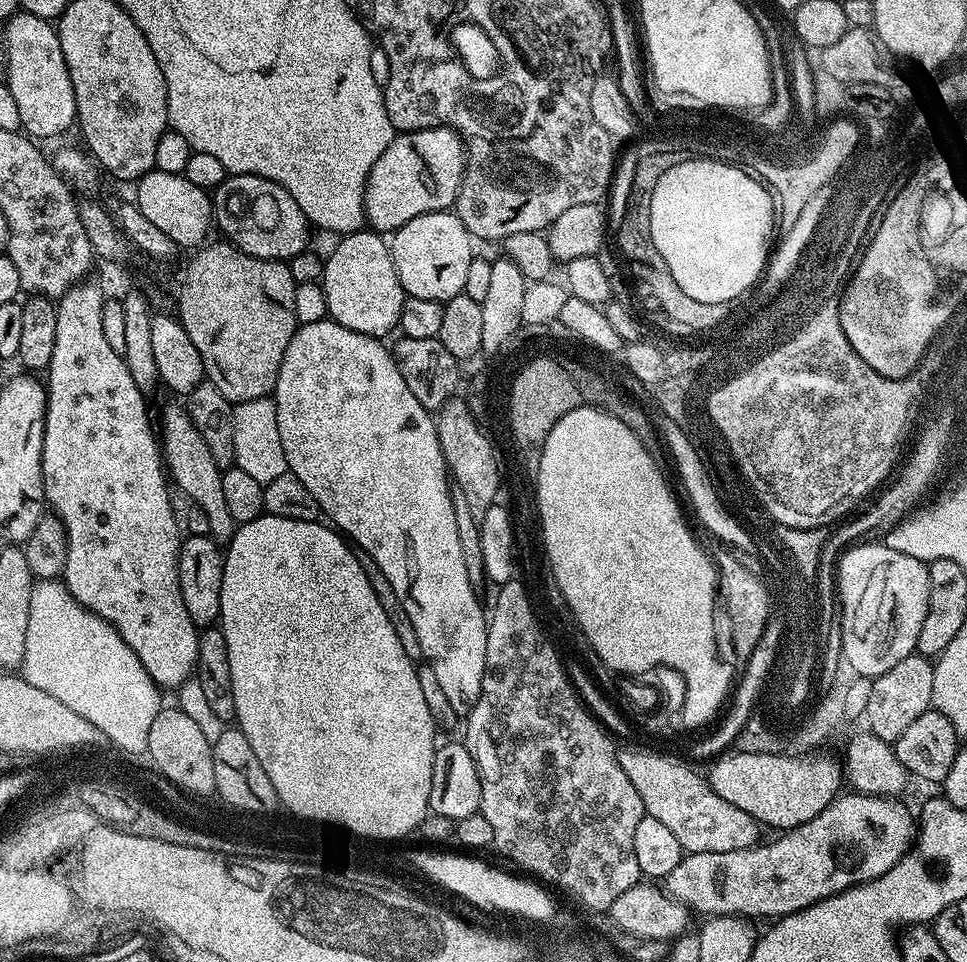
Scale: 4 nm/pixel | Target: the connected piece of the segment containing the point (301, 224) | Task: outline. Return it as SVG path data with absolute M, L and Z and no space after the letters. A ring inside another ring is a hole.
M230 174L214 190L212 206L215 227L221 228L231 243L254 258L291 262L299 252L309 247L310 225L298 202L294 202L285 188L266 178Z

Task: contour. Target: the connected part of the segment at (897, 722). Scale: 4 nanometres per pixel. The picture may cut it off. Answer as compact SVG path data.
M913 654L902 658L898 666L890 666L886 674L875 677L868 688L868 701L864 712L868 715L867 731L873 736L895 742L923 712L933 707L934 668L933 661L927 656Z

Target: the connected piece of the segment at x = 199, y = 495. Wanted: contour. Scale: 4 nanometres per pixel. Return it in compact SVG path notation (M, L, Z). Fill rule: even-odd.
M183 403L168 404L158 420L158 436L162 441L162 459L169 477L192 499L195 507L205 512L210 522L208 535L221 546L227 546L238 527L236 520L230 518L230 510L226 507L226 497L222 491L222 469L214 462L214 454L210 454L210 446L206 446L206 438L198 434L198 426L188 417L187 407Z

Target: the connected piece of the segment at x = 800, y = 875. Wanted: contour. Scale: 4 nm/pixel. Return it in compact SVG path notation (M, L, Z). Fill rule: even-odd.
M849 791L847 794L841 794L836 797L834 803L826 810L822 810L822 814L818 814L810 822L806 822L797 828L787 829L777 840L772 840L769 844L763 842L757 843L755 846L730 850L726 853L694 853L689 852L678 862L678 866L674 866L674 870L670 870L668 876L663 877L662 888L667 892L677 904L683 904L685 908L693 913L701 912L701 917L711 918L713 916L734 916L739 914L744 918L753 918L752 916L772 916L771 918L779 918L781 916L789 916L795 912L800 912L803 908L808 908L811 904L818 903L819 900L825 900L831 896L837 896L838 893L846 891L848 888L854 888L858 884L867 884L870 880L876 880L882 874L886 874L899 860L903 858L914 843L914 816L907 812L906 809L892 798L882 796L865 796L859 792Z

